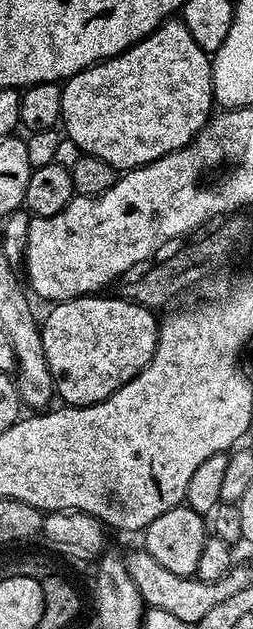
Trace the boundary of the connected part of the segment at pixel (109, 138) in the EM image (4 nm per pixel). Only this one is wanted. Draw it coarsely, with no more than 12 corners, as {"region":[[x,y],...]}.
{"region":[[182,19],[62,85],[62,127],[117,170],[213,115]]}

